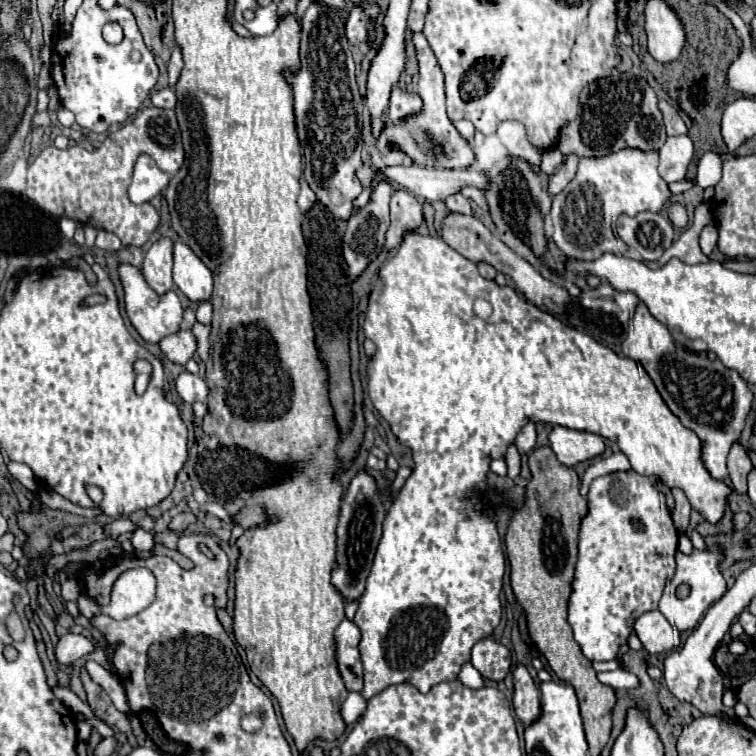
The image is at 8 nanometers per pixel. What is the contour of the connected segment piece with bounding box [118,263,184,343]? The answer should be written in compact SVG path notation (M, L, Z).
M118 263L118 275L122 281L122 289L124 289L124 307L126 307L126 315L130 319L130 323L134 325L134 329L138 331L138 335L146 341L146 343L158 343L162 337L172 335L180 329L180 321L184 315L180 297L176 295L176 291L166 291L164 295L158 295L154 289L148 287L142 271L130 263Z

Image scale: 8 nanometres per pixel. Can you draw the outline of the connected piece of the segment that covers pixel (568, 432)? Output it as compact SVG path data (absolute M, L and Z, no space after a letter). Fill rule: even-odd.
M556 425L550 431L548 439L554 455L566 467L574 467L576 463L592 459L604 451L602 437L588 431L574 431L574 429Z

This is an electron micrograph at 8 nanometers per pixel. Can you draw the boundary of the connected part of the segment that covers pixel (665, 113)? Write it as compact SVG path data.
M660 99L658 101L658 109L662 111L662 117L664 117L664 125L666 125L666 133L668 135L684 135L686 133L686 125L684 125L680 113L674 107L670 107L664 99Z

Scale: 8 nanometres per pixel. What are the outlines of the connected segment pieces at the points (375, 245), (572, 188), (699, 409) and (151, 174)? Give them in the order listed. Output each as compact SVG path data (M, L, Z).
M378 181L376 189L372 191L370 203L364 205L356 215L352 215L348 219L346 233L344 233L344 245L342 245L342 255L348 263L348 273L350 273L352 281L356 281L366 271L366 267L384 251L384 235L386 235L386 229L390 225L388 203L390 203L390 183L388 181Z
M622 149L620 153L610 153L608 157L600 159L580 159L578 173L574 181L566 187L564 193L556 195L552 201L552 225L554 225L554 243L562 249L566 257L574 259L590 259L590 255L602 255L602 253L626 253L628 247L624 241L610 241L610 227L616 221L618 215L626 213L634 217L640 211L652 211L660 213L664 211L670 191L666 181L658 175L658 153L640 153L638 149Z
M638 305L636 309L632 329L622 343L622 353L646 369L668 409L682 421L684 427L698 435L702 443L702 463L708 473L714 479L726 479L728 451L740 437L754 399L746 381L734 369L724 367L718 359L710 361L676 345L670 331L656 321L644 305Z
M140 155L134 165L134 179L128 189L128 197L132 203L144 203L152 201L156 195L160 195L170 181L170 175L158 169L152 157Z

